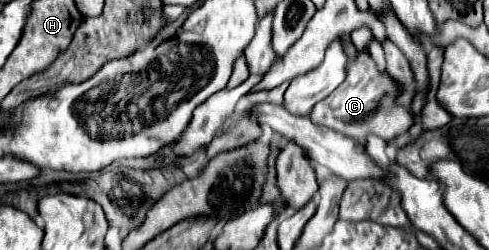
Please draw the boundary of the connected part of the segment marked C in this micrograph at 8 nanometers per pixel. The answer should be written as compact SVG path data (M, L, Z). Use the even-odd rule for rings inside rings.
M361 49L347 63L347 81L343 81L327 99L319 101L311 109L309 117L317 125L325 125L351 137L361 147L367 145L369 135L377 135L383 141L389 141L397 135L407 133L413 123L411 107L399 105L401 93L401 85L387 71L379 71L369 51Z

